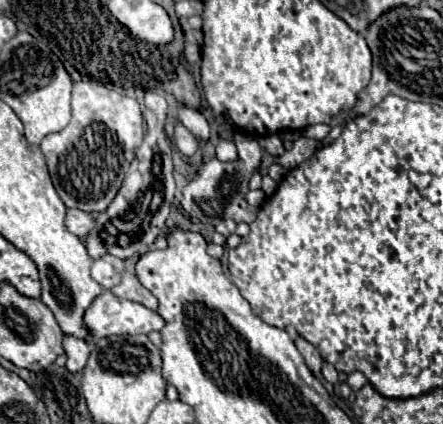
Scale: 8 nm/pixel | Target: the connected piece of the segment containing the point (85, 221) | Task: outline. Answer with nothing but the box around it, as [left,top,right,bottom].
[65,210,95,240]

